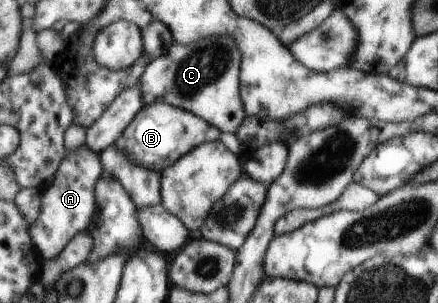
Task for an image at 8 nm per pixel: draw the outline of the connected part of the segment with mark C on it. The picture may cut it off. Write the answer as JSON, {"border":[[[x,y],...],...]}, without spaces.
{"border":[[[207,36],[191,44],[172,45],[151,61],[140,76],[143,105],[160,101],[196,114],[216,126],[221,134],[236,135],[245,121],[240,100],[240,50],[229,36]]]}

